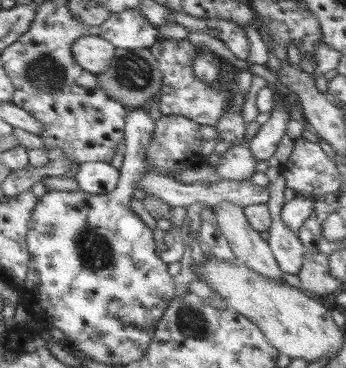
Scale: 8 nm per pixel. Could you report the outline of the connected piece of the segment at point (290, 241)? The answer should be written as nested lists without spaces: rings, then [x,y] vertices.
[[[283,135],[281,141],[279,141],[279,145],[277,145],[277,149],[275,149],[275,153],[273,153],[273,155],[269,157],[269,161],[267,161],[269,165],[267,165],[267,169],[265,169],[265,175],[267,175],[267,179],[269,179],[269,185],[267,185],[265,189],[269,191],[267,209],[269,209],[269,215],[271,215],[271,227],[269,227],[269,233],[267,233],[267,245],[269,245],[269,249],[271,249],[271,255],[273,255],[273,259],[275,259],[275,263],[277,263],[277,267],[279,267],[279,271],[281,271],[283,275],[295,275],[295,277],[297,277],[297,273],[299,273],[301,267],[303,267],[303,255],[305,255],[307,251],[301,247],[299,237],[293,235],[293,233],[281,223],[281,217],[279,217],[279,215],[281,215],[281,207],[283,207],[283,203],[285,203],[283,191],[287,189],[285,179],[281,177],[281,169],[283,169],[283,161],[289,159],[291,151],[293,151],[293,139],[289,139],[287,135]]]

